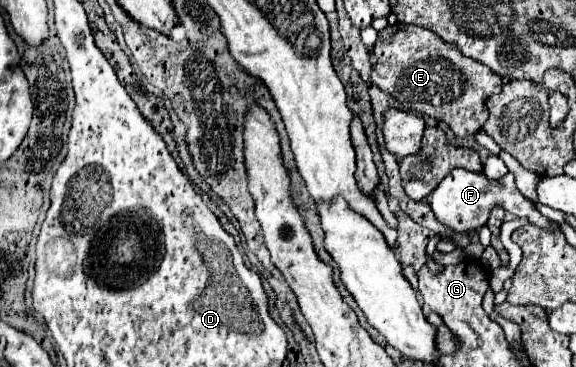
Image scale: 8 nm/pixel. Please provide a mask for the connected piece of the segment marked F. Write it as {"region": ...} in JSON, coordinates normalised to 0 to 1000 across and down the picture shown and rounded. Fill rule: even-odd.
{"region":[[[788,458],[764,501],[760,512],[750,523],[750,540],[747,540],[747,561],[750,561],[750,578],[757,589],[757,599],[771,616],[778,616],[781,627],[788,627],[792,638],[813,638],[813,632],[823,632],[830,621],[837,621],[851,589],[851,572],[858,561],[872,561],[875,572],[882,572],[885,583],[899,589],[899,594],[913,594],[920,610],[941,621],[941,627],[951,627],[951,632],[962,632],[962,627],[972,627],[969,610],[958,610],[951,594],[944,594],[931,567],[927,556],[920,556],[896,512],[892,501],[892,480],[889,474],[878,474],[872,490],[858,496],[851,485],[844,485],[840,474],[826,474],[826,469],[816,469],[816,463],[802,463],[802,458]]]}

